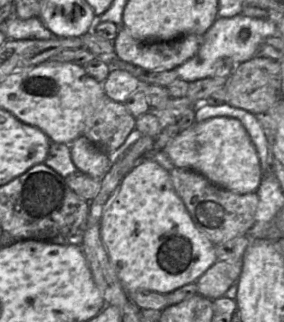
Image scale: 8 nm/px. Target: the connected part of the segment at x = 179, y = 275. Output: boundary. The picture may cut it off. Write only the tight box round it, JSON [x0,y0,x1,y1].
[100,160,216,295]

